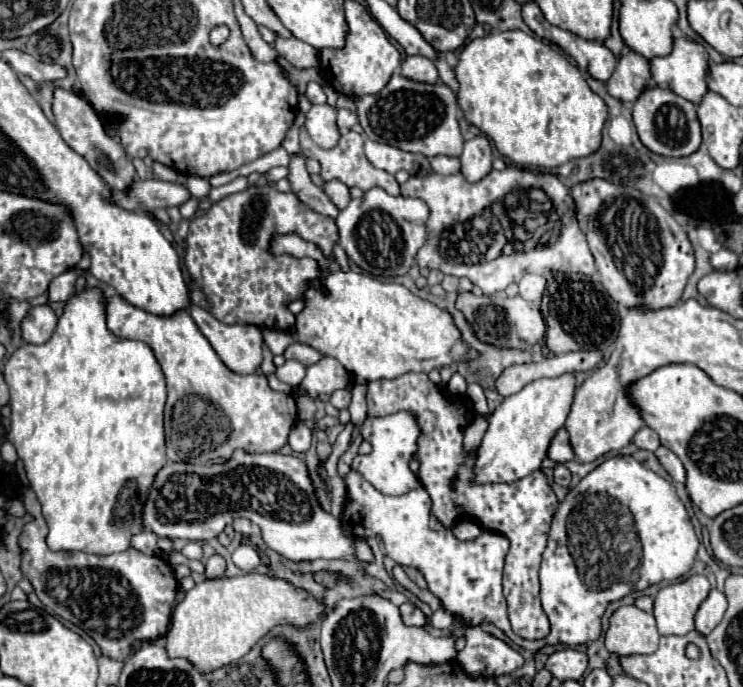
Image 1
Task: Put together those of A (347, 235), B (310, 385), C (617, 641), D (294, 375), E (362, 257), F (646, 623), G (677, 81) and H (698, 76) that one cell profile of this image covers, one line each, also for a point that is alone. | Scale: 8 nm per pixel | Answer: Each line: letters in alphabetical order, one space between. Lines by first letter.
A E
B
C F
D
G H

